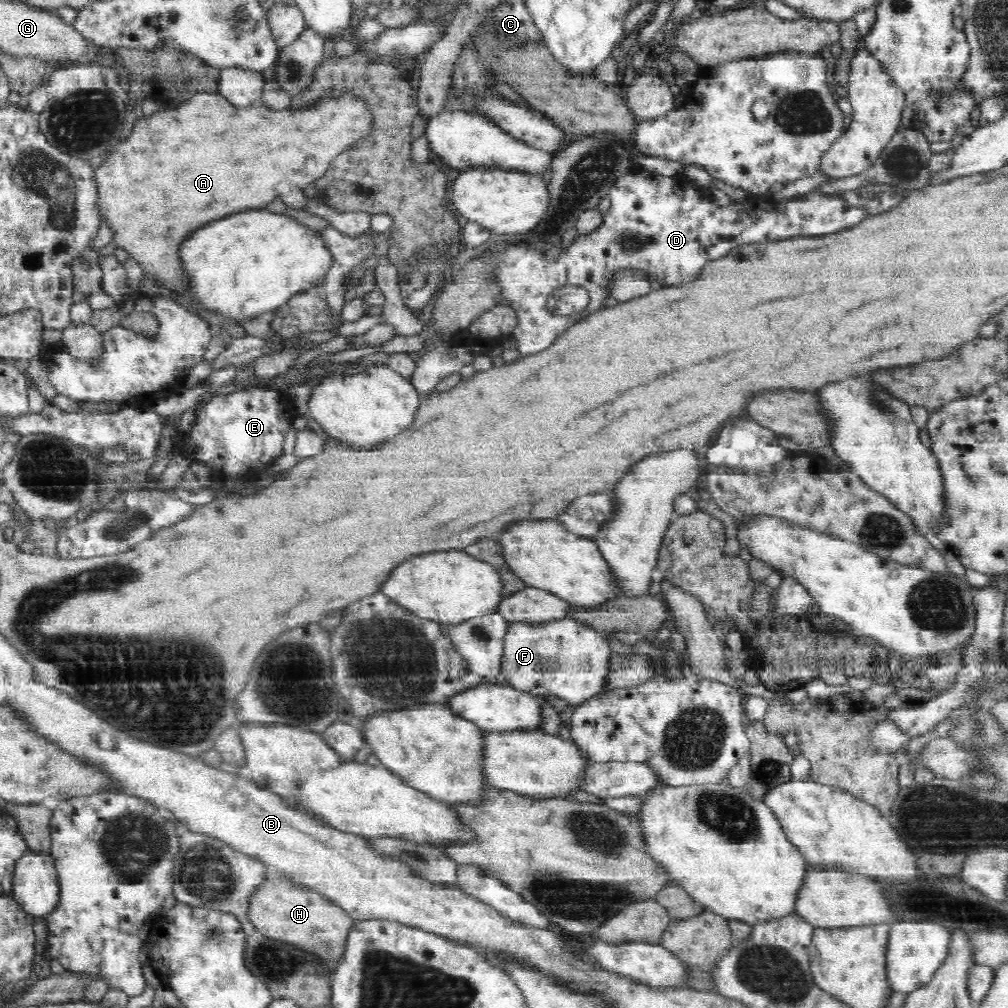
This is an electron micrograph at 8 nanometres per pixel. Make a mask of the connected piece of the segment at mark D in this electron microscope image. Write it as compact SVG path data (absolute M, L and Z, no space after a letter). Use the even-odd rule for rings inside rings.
M637 168L632 169L629 173L621 175L619 178L616 178L616 181L612 184L610 191L607 195L606 201L606 210L603 213L603 222L600 224L600 227L597 227L593 232L576 236L574 240L572 240L572 244L568 244L566 248L562 246L562 238L558 239L558 242L548 244L548 246L537 246L537 244L530 244L526 242L518 242L516 244L508 244L506 246L496 246L493 251L488 250L485 253L480 254L480 259L484 259L484 277L486 277L486 281L488 283L492 283L492 285L496 285L496 289L501 292L501 299L506 300L510 307L517 312L518 324L516 328L513 330L512 338L516 341L518 356L526 357L530 356L530 354L536 354L536 352L542 352L542 350L546 350L546 348L550 348L552 344L554 344L554 340L558 338L558 334L562 334L566 328L570 328L574 326L577 322L580 322L586 316L590 316L590 314L594 314L596 312L600 312L600 310L604 310L606 308L606 300L612 297L612 293L610 293L610 285L612 281L615 279L615 276L620 272L632 272L639 273L647 276L650 280L656 280L661 285L666 287L671 287L674 285L679 285L682 282L691 281L697 279L699 277L700 271L703 269L703 266L707 264L708 261L714 260L716 258L720 258L722 256L726 256L732 249L735 249L737 246L746 245L756 242L773 242L773 241L782 241L785 239L792 239L795 237L812 237L812 236L821 236L828 235L831 233L839 232L843 229L851 228L856 224L862 222L862 219L865 219L869 216L868 212L864 210L864 208L856 208L856 206L850 206L849 202L840 196L840 195L828 195L827 193L822 193L820 188L816 188L802 195L798 195L793 197L792 199L786 199L778 202L771 202L764 195L748 195L744 202L733 202L730 204L726 204L726 206L720 206L720 202L712 202L712 194L708 191L702 191L698 189L696 186L693 186L687 183L682 175L677 175L675 177L670 177L667 175L658 175L650 172L646 172L644 170L639 170ZM564 285L578 285L582 288L586 289L589 295L589 304L588 307L578 313L570 314L567 317L556 316L546 312L546 302L548 296L551 294L555 288L564 286Z

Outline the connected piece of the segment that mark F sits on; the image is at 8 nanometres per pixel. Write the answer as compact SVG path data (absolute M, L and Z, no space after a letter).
M570 617L545 623L511 623L505 637L501 673L518 690L541 698L553 694L568 701L572 708L608 689L614 657L606 632Z

